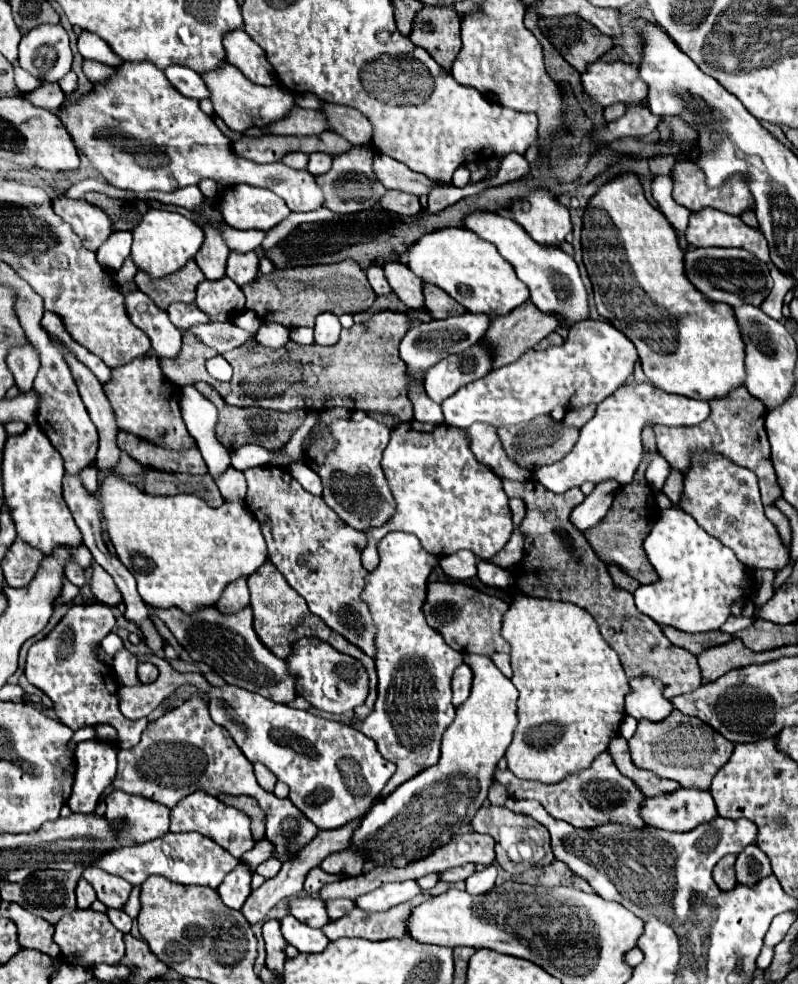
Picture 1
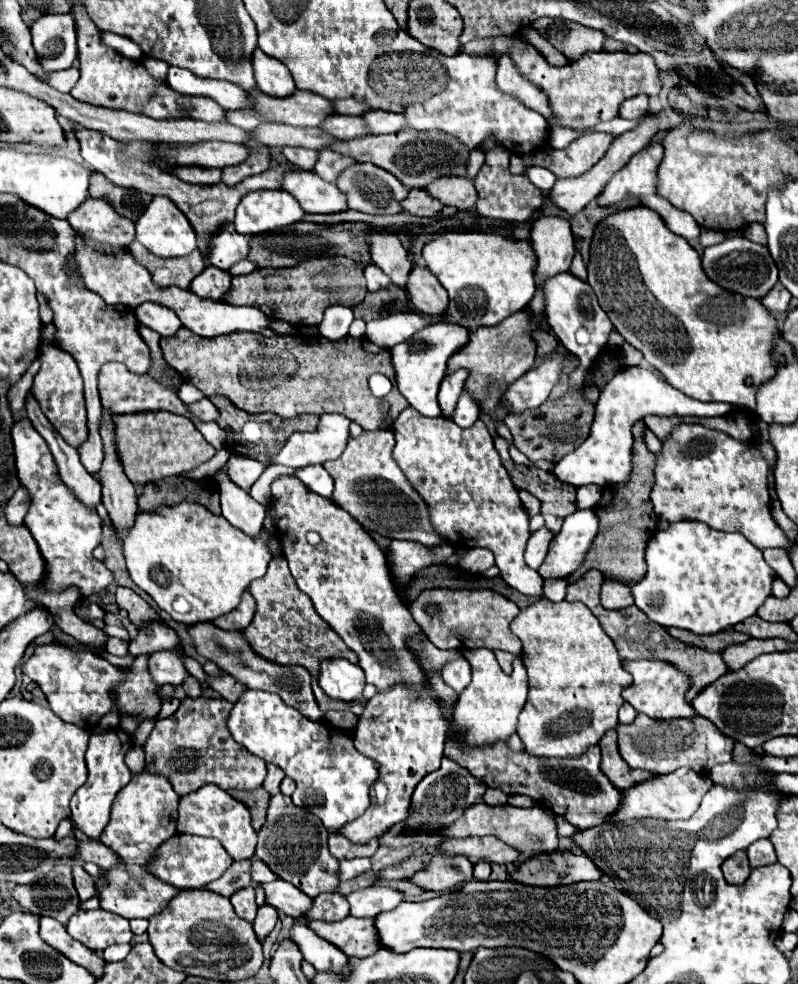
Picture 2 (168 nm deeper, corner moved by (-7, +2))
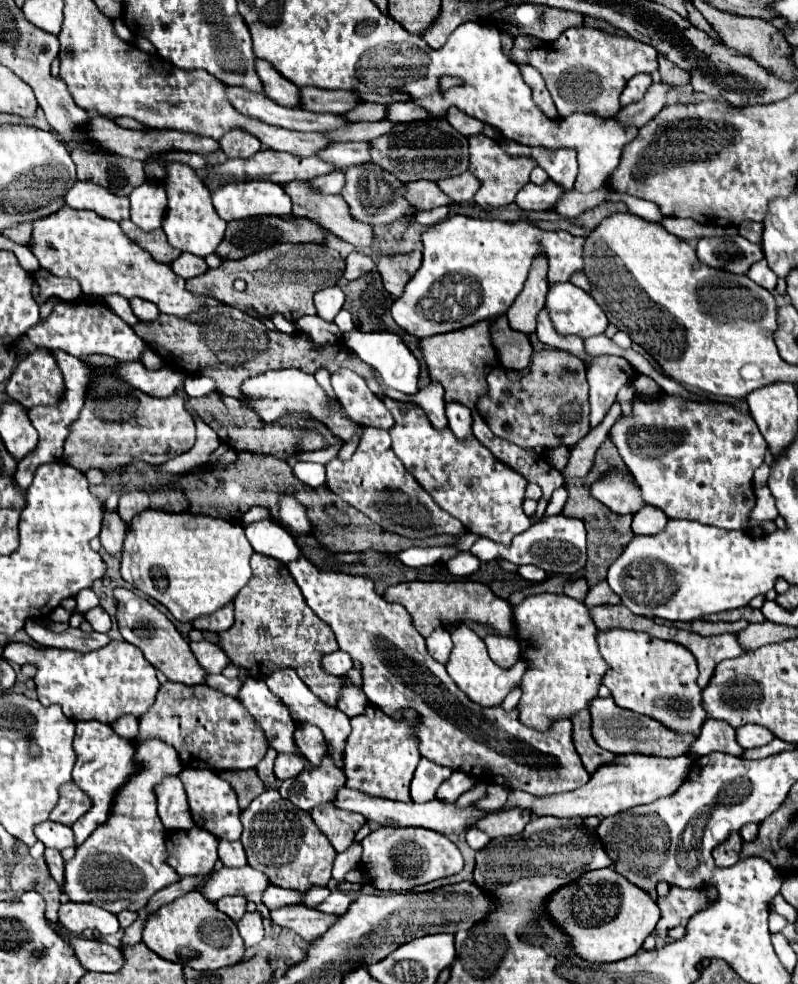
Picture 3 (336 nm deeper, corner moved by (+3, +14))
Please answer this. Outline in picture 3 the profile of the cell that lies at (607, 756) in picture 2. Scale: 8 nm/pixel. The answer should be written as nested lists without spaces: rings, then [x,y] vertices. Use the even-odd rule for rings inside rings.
[[[586,709],[574,713],[570,717],[570,721],[572,721],[572,739],[574,739],[576,753],[580,755],[582,765],[588,773],[594,773],[594,769],[598,769],[598,765],[614,759],[614,755],[610,751],[606,751],[594,743],[592,733],[590,733],[590,713]]]

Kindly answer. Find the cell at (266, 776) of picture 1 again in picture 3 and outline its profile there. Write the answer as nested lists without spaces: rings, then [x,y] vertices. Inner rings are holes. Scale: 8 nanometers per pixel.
[[[270,747],[270,749],[268,749],[268,753],[266,753],[266,757],[264,757],[264,759],[258,763],[258,767],[256,767],[258,777],[264,781],[264,785],[266,785],[266,787],[276,785],[276,777],[274,777],[274,771],[272,771],[276,755],[278,755],[278,753],[276,753],[276,751]]]

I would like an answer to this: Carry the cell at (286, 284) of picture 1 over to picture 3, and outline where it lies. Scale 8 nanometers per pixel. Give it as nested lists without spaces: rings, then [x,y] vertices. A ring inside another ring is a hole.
[[[278,243],[238,261],[224,261],[218,269],[208,269],[208,273],[204,275],[188,279],[186,291],[194,295],[212,297],[244,313],[252,309],[258,313],[260,319],[270,319],[272,315],[280,313],[288,321],[298,321],[298,317],[314,315],[312,295],[318,289],[338,283],[342,273],[344,273],[344,261],[328,245]],[[236,279],[246,281],[244,291],[234,289]]]

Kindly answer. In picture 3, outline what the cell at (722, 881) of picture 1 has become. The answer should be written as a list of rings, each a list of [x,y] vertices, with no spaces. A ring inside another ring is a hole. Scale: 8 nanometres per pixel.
[[[732,833],[724,843],[720,843],[712,855],[718,867],[732,867],[740,859],[740,849],[742,849],[742,837],[740,833]]]

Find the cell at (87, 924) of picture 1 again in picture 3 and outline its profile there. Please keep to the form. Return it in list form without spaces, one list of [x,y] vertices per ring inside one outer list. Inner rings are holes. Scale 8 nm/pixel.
[[[64,903],[58,909],[58,917],[60,917],[60,923],[74,933],[82,933],[84,929],[94,929],[100,935],[110,935],[120,929],[116,915],[106,913],[104,909],[98,909],[98,905]]]

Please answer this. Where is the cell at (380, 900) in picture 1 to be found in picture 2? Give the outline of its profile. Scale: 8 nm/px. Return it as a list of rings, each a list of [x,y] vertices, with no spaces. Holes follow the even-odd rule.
[[[370,885],[366,889],[348,895],[350,915],[354,917],[376,917],[384,911],[396,909],[404,901],[404,893],[384,885]]]

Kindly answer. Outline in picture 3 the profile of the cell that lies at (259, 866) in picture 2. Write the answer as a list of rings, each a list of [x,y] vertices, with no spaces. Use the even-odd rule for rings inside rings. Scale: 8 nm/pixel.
[[[220,841],[218,843],[218,859],[224,867],[242,867],[246,865],[246,855],[240,841]]]

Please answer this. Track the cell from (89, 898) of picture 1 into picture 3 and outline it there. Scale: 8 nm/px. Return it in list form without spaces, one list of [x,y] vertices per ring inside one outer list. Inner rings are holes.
[[[46,849],[44,851],[44,859],[46,859],[46,865],[48,865],[48,871],[52,875],[52,879],[62,885],[62,875],[64,875],[64,859],[60,855],[60,851],[56,849]]]

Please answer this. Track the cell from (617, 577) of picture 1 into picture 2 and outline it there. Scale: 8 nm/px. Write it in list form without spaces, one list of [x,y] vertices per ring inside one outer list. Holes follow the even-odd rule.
[[[606,579],[602,585],[602,605],[606,609],[624,609],[634,603],[632,589],[616,579]]]

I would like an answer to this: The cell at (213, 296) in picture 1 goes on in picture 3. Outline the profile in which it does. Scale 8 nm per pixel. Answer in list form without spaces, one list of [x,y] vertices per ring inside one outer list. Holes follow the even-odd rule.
[[[182,253],[178,259],[174,259],[174,261],[170,263],[170,267],[172,267],[172,271],[174,271],[176,275],[180,275],[182,279],[198,277],[198,275],[206,273],[206,269],[208,269],[206,263],[204,263],[204,259],[194,257],[192,253]]]

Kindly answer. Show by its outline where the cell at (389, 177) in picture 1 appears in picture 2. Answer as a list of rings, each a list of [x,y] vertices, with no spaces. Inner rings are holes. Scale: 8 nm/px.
[[[438,177],[426,187],[428,193],[432,193],[434,199],[438,199],[444,205],[452,205],[456,209],[470,209],[474,207],[478,195],[474,189],[474,183],[464,177]]]

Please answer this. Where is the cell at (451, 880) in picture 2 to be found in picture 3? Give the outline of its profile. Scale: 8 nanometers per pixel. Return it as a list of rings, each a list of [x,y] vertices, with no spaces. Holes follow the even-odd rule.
[[[380,827],[362,839],[360,869],[370,875],[370,885],[380,891],[408,891],[442,877],[460,873],[462,853],[442,833],[424,827]]]

